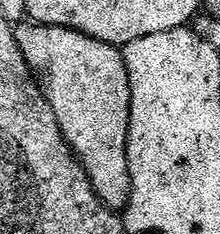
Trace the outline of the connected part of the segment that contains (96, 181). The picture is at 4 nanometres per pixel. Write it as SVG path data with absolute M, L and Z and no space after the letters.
M25 25L17 30L20 50L53 106L70 153L87 173L100 203L112 212L122 211L131 194L127 159L131 89L120 47L61 26Z

